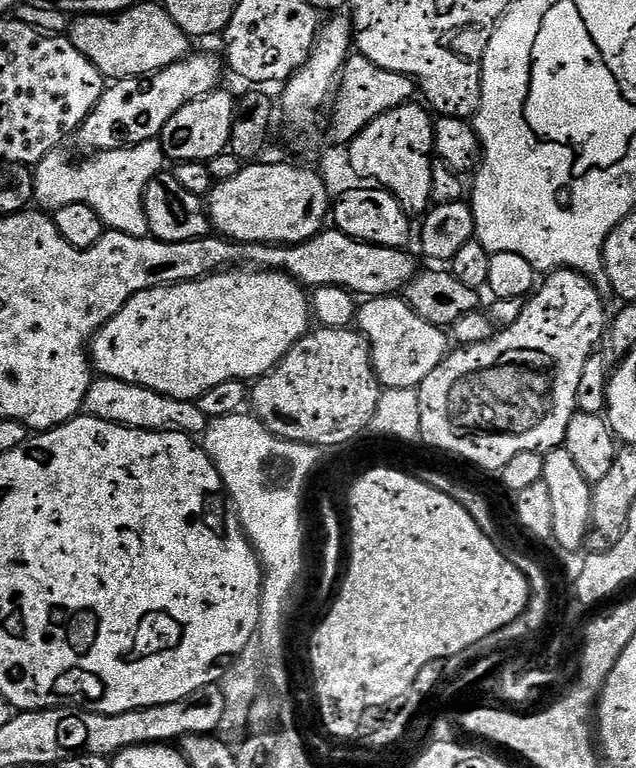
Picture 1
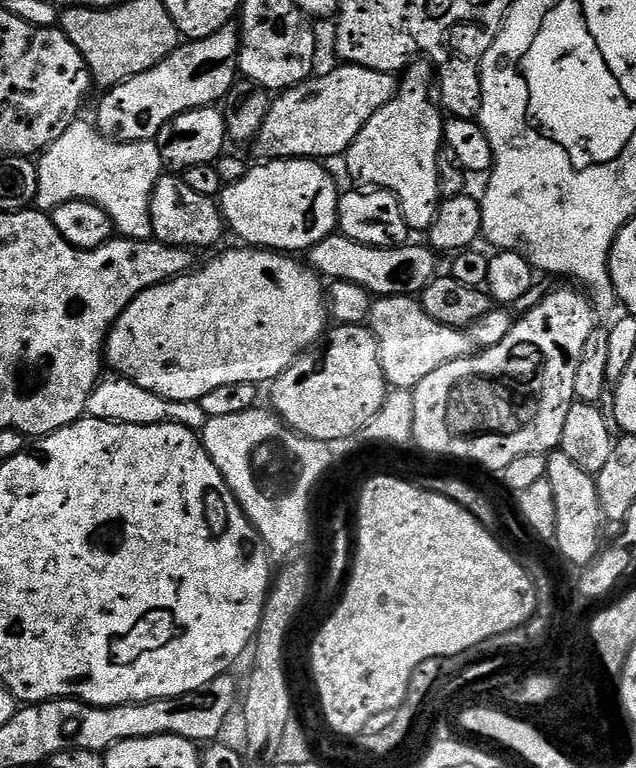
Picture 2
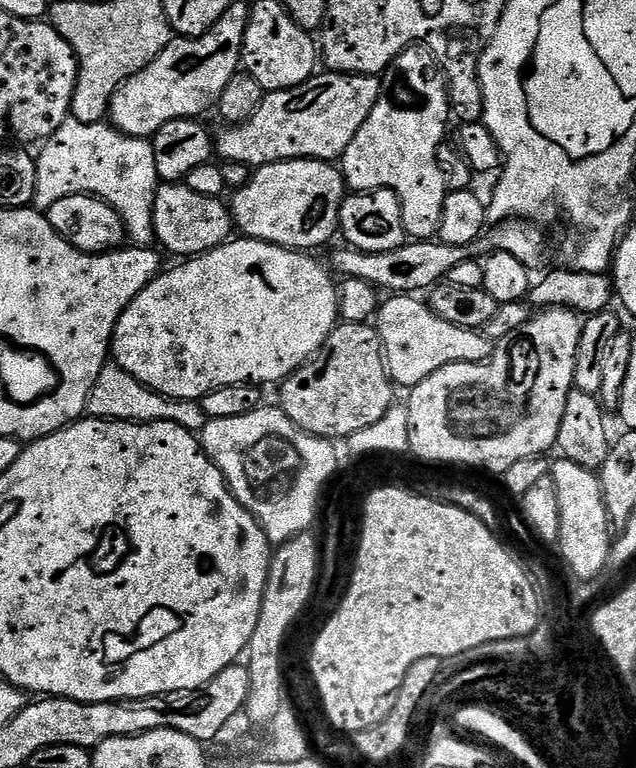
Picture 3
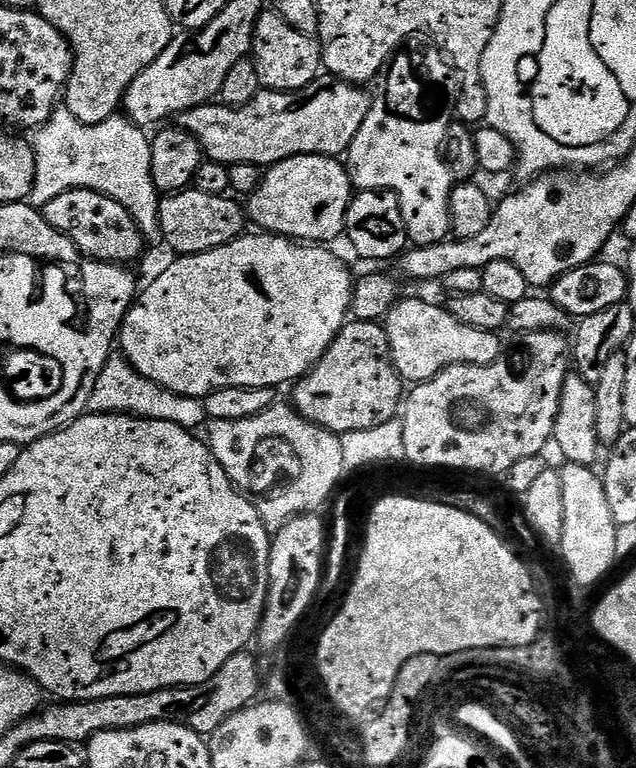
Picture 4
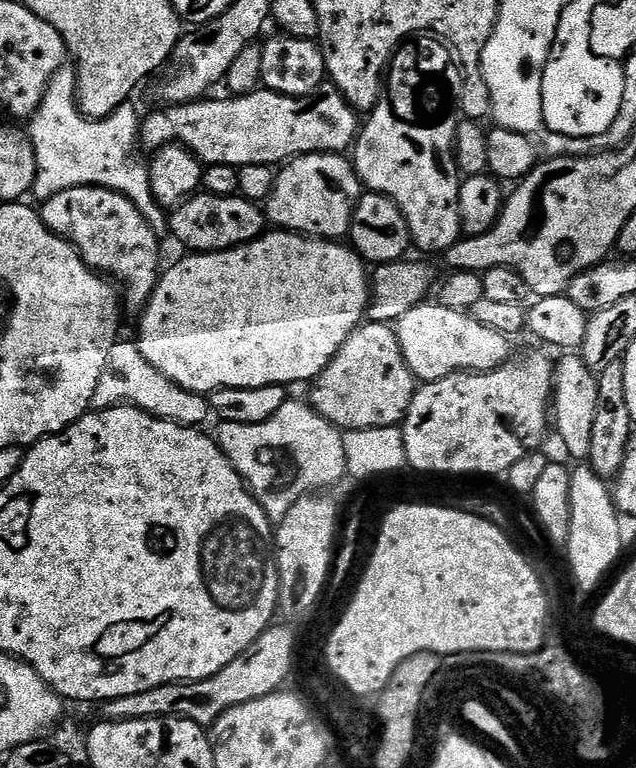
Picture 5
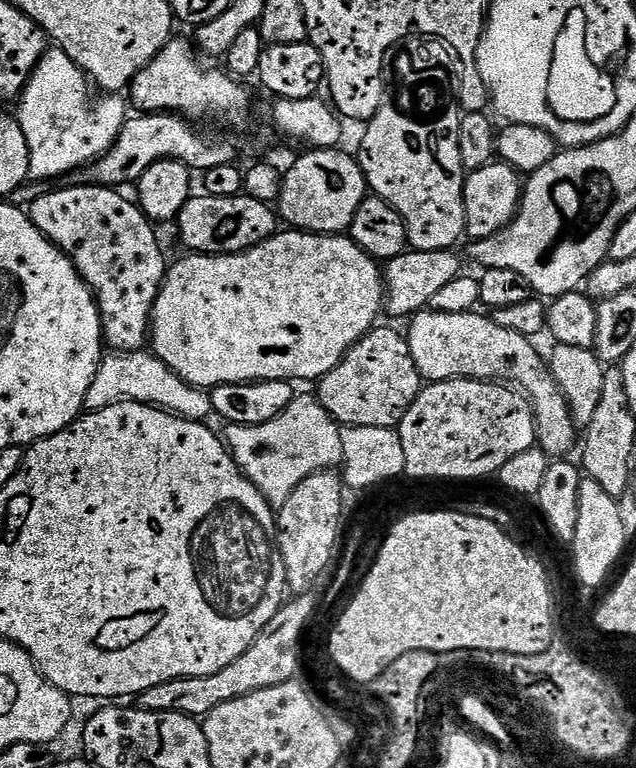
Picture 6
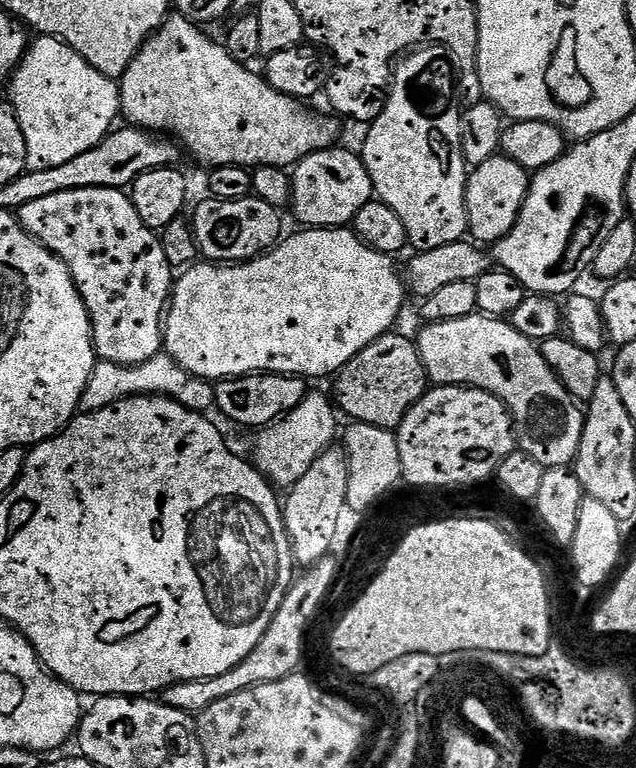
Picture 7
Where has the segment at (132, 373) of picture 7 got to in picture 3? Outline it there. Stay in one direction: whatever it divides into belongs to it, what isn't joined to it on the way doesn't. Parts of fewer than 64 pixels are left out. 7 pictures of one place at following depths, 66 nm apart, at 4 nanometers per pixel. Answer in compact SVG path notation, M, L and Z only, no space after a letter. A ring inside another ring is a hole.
M115 362L105 364L102 374L98 374L98 382L94 382L94 390L90 390L86 412L89 417L98 420L170 421L193 434L203 431L208 421L199 401L172 400L169 396L147 388L138 382L138 378L126 374L126 370L122 370Z

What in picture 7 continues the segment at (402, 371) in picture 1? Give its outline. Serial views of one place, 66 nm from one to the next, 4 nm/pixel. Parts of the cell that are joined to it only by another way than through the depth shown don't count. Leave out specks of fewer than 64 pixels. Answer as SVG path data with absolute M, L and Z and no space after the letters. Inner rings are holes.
M483 314L454 318L450 322L424 324L421 329L420 336L418 335L420 357L433 385L454 384L466 388L481 388L497 396L512 414L518 433L519 451L542 462L546 470L567 468L575 461L578 446L582 446L586 408L548 365L546 358L540 353L537 341L518 334L518 330L514 330L514 326L507 319Z

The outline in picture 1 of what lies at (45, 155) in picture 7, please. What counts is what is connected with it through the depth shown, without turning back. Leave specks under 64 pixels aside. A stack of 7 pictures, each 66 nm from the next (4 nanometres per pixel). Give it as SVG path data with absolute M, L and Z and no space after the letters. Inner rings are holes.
M159 139L147 140L141 144L129 144L127 148L115 148L109 152L88 154L80 159L84 160L75 164L64 153L64 150L57 150L46 154L46 158L42 158L34 165L35 207L45 213L55 214L62 206L70 206L71 204L90 206L90 210L94 210L94 214L98 214L98 218L102 218L105 229L131 236L149 235L146 214L144 213L144 191L146 186L150 186L153 178L165 171L164 164L166 165L166 157Z

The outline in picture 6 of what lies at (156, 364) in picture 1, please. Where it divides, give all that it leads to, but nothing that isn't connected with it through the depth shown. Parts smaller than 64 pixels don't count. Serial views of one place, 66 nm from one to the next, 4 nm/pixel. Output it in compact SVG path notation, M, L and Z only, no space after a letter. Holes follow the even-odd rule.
M280 230L275 236L271 236L266 242L262 242L258 246L254 246L245 252L238 254L230 254L229 256L205 256L203 254L188 254L185 255L185 260L180 260L176 265L167 269L164 284L160 287L160 293L156 299L156 305L152 311L152 326L150 329L150 348L155 355L160 357L162 362L166 362L166 366L170 366L176 374L182 377L187 384L192 384L196 388L211 390L219 386L219 384L251 384L257 380L287 380L289 382L297 382L296 380L312 380L319 381L320 377L324 376L330 370L334 370L334 366L338 366L338 362L342 362L344 355L354 347L361 338L373 328L377 327L376 320L382 316L382 309L386 304L386 293L384 291L384 274L381 265L373 260L371 256L367 256L357 244L352 241L351 235L348 234L317 234L315 232L302 232L299 230Z

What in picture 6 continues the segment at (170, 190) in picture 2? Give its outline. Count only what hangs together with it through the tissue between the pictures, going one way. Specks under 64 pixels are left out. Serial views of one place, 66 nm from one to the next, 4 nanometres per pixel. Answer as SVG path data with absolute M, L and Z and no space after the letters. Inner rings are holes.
M193 194L188 197L186 206L182 206L179 224L180 240L188 247L189 253L229 256L250 250L275 236L278 231L278 212L273 205L263 204L243 194L230 198Z

